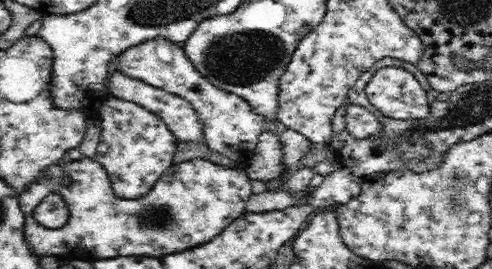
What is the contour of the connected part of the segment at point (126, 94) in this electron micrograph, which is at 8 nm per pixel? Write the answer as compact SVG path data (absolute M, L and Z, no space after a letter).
M119 68L114 74L108 77L108 81L110 81L110 84L108 84L108 91L112 96L125 101L135 102L150 110L151 113L158 114L158 117L162 118L164 123L168 125L168 129L174 133L174 137L180 142L203 143L203 122L200 120L199 114L195 111L195 108L185 98L148 85L136 78L126 77L126 74L123 74Z

